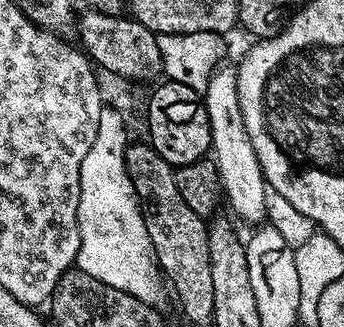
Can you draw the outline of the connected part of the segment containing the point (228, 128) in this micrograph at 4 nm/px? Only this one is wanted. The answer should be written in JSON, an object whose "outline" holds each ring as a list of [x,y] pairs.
{"outline":[[[222,64],[213,71],[211,80],[203,91],[203,101],[211,124],[211,157],[217,163],[227,206],[234,210],[232,213],[238,219],[241,217],[243,221],[253,222],[252,224],[264,223],[267,208],[264,188],[267,183],[259,164],[259,156],[255,156],[255,148],[251,146],[251,136],[247,136],[247,128],[243,124],[243,108],[239,108],[237,71],[232,65]]]}

